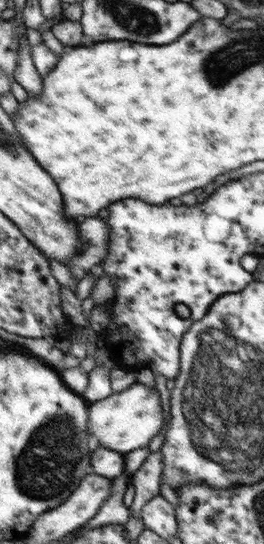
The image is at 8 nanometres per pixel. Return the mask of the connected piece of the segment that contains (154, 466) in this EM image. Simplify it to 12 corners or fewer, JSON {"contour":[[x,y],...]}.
{"contour":[[150,452],[131,480],[135,488],[129,515],[160,493],[163,455]]}

